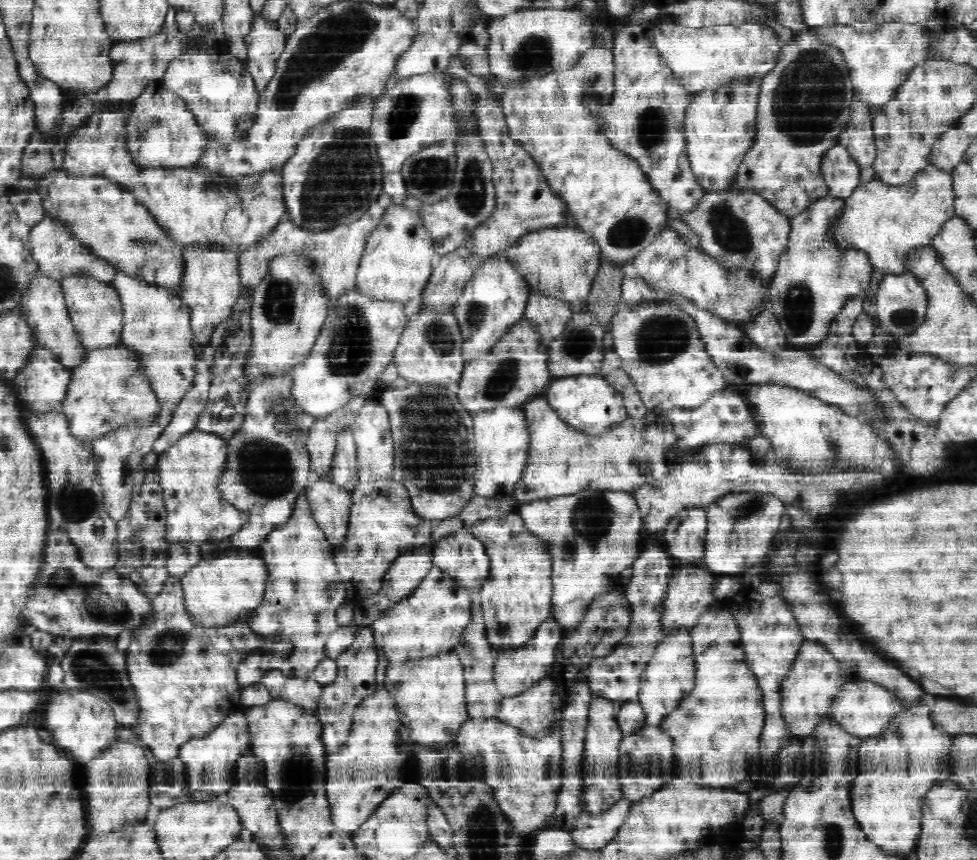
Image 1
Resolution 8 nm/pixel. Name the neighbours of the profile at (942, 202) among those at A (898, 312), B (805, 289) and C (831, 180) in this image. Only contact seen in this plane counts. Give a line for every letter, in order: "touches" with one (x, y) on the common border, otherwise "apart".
A: touches (885, 275)
B: touches (851, 246)
C: touches (852, 190)

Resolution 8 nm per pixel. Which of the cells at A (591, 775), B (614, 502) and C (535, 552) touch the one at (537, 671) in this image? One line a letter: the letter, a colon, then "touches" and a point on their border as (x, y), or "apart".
A: apart
B: touches (557, 625)
C: touches (529, 640)

